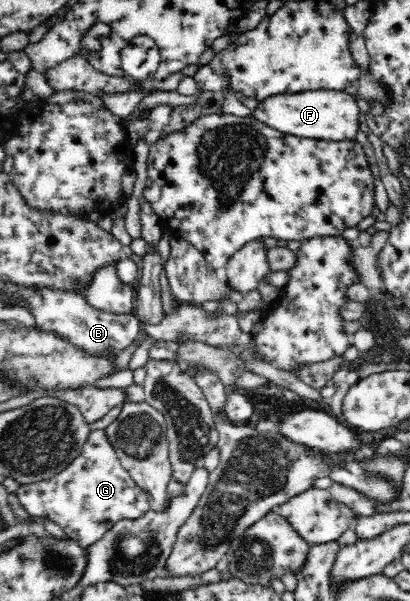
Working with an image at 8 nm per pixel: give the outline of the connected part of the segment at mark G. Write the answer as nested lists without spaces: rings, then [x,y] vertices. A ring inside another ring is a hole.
[[[105,430],[92,431],[78,456],[74,456],[62,472],[48,480],[23,484],[16,495],[31,517],[56,522],[68,538],[85,549],[98,542],[118,521],[137,519],[149,511],[146,492],[122,466]]]

